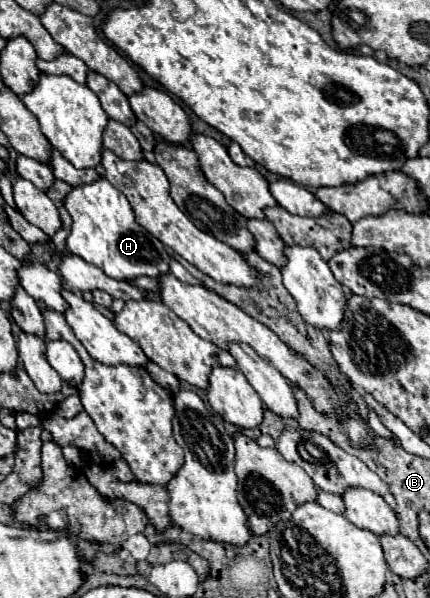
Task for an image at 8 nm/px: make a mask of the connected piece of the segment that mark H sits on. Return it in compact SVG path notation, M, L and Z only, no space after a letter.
M106 178L72 188L64 198L64 206L72 216L72 230L66 238L66 248L74 256L80 256L92 266L98 266L106 276L116 280L130 280L136 276L156 278L168 272L168 250L160 240L150 236L140 224L134 222L130 202Z

